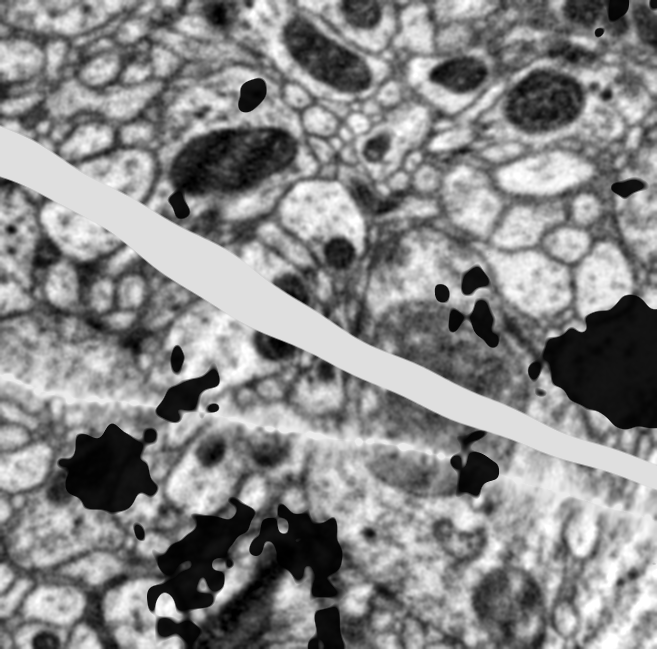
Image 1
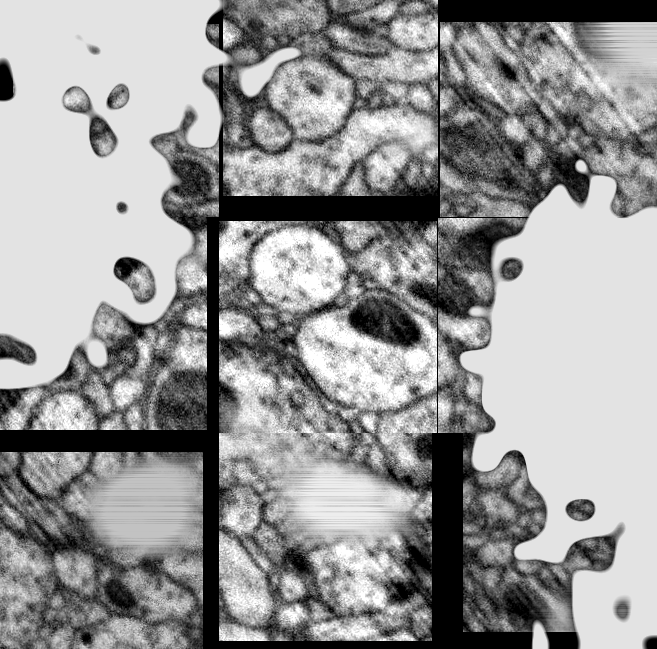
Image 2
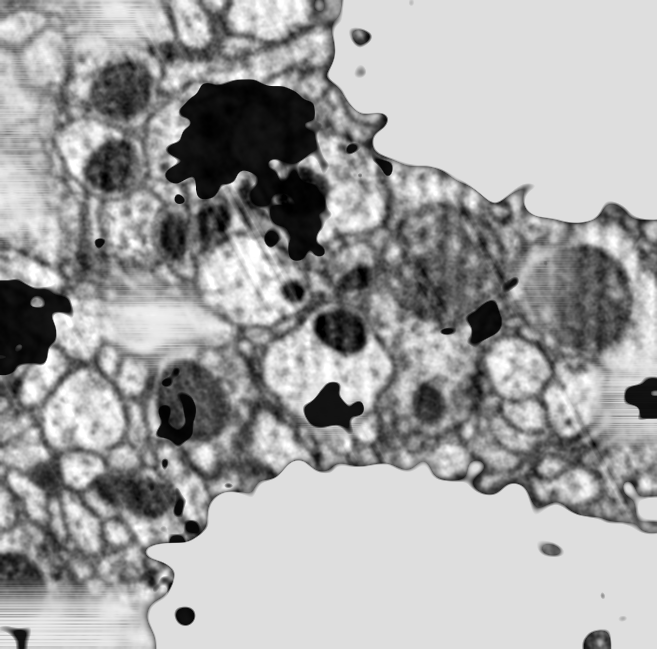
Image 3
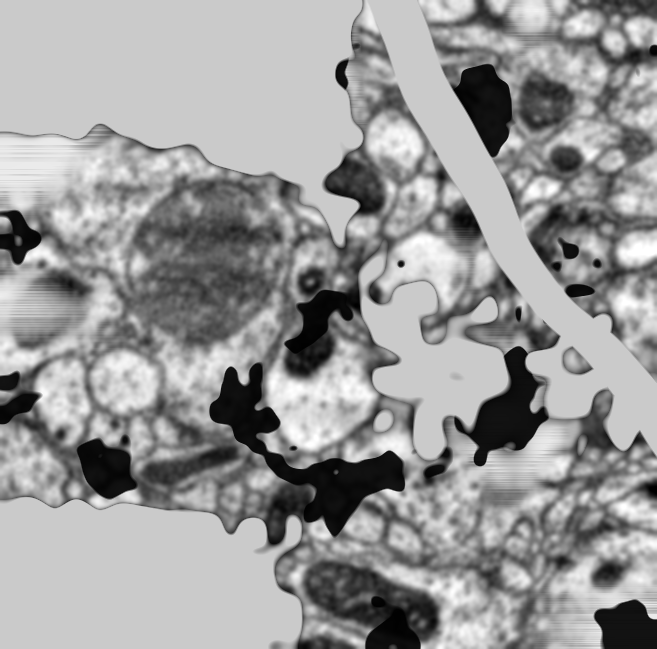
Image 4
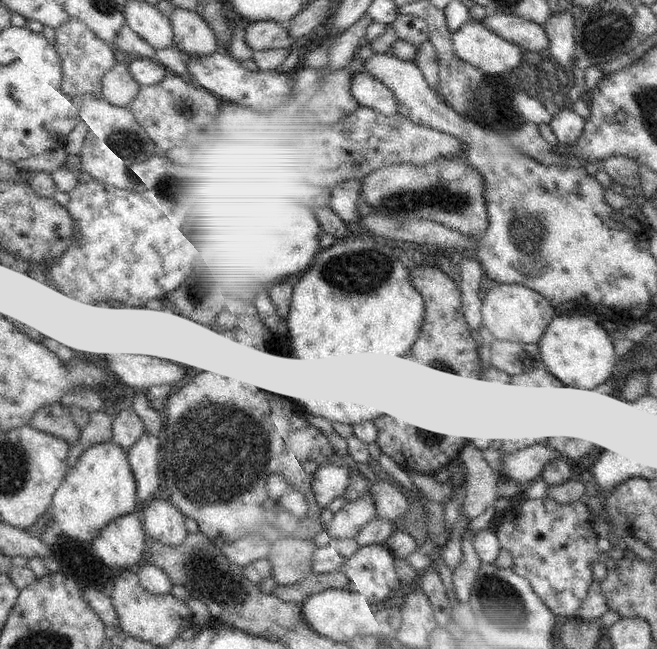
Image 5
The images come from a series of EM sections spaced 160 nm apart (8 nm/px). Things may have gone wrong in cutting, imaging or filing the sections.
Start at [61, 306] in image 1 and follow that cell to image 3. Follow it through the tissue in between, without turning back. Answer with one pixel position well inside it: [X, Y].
[50, 365]

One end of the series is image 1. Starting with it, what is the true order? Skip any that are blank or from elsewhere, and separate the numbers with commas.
1, 4, 3, 5, 2

